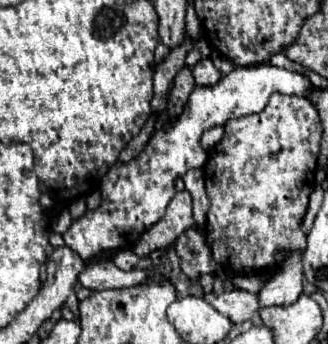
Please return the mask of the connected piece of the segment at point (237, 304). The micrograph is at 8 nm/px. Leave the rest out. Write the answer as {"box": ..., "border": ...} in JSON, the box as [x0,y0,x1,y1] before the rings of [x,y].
{"box":[203,290,259,322],"border":[[[225,290],[221,294],[205,294],[203,300],[211,304],[217,312],[227,316],[231,322],[245,322],[253,316],[253,310],[259,310],[257,296],[247,290]]]}

